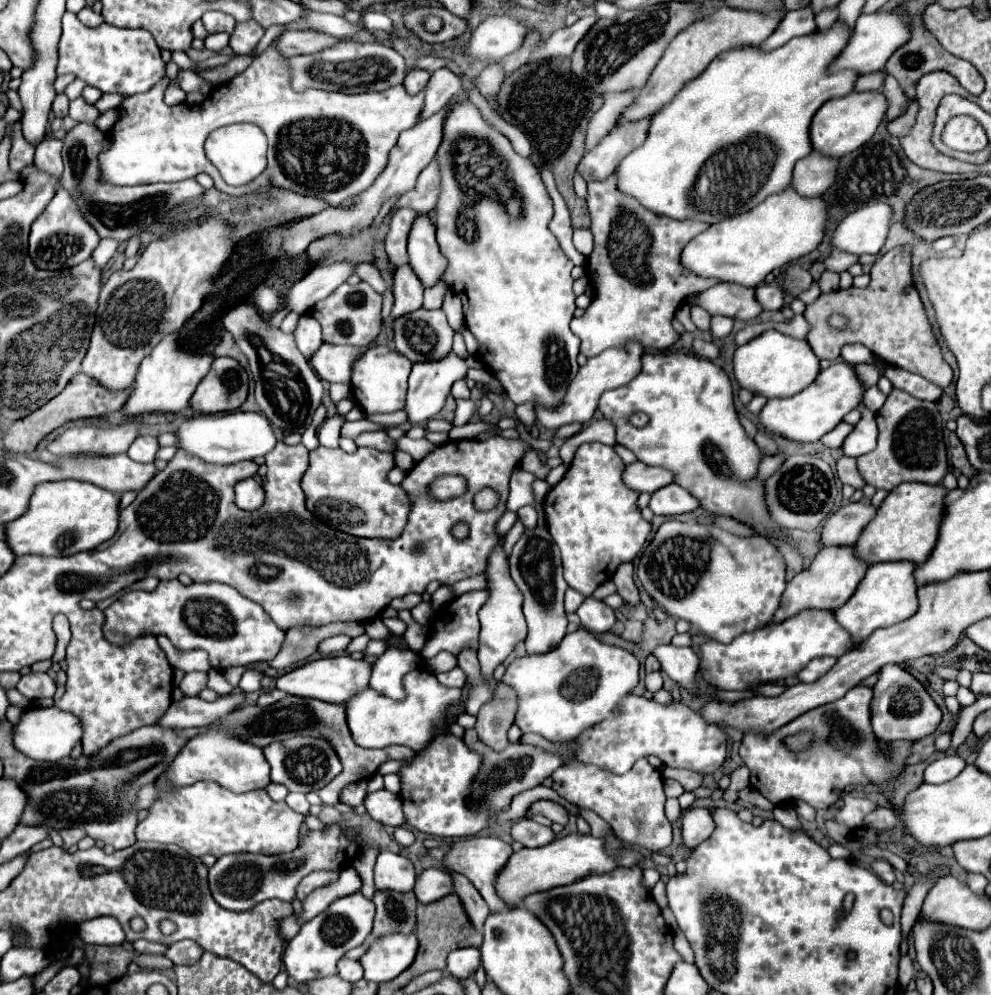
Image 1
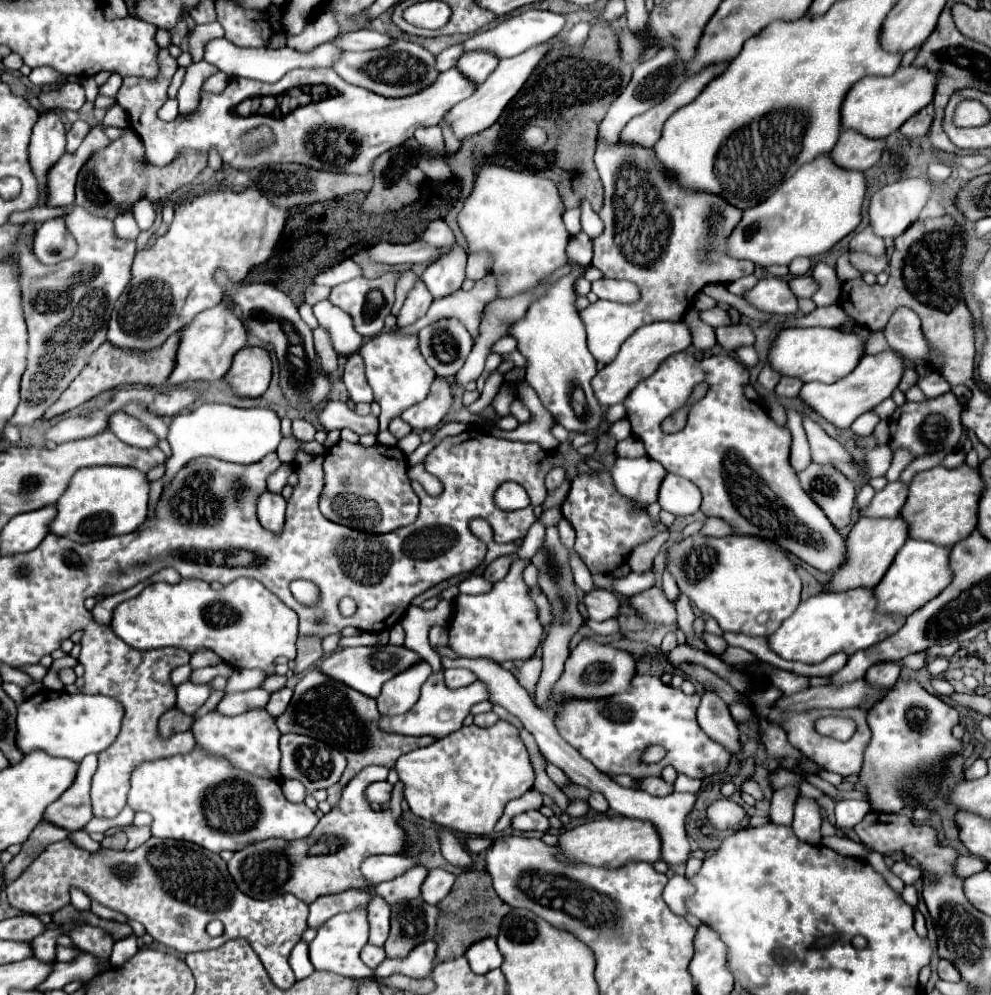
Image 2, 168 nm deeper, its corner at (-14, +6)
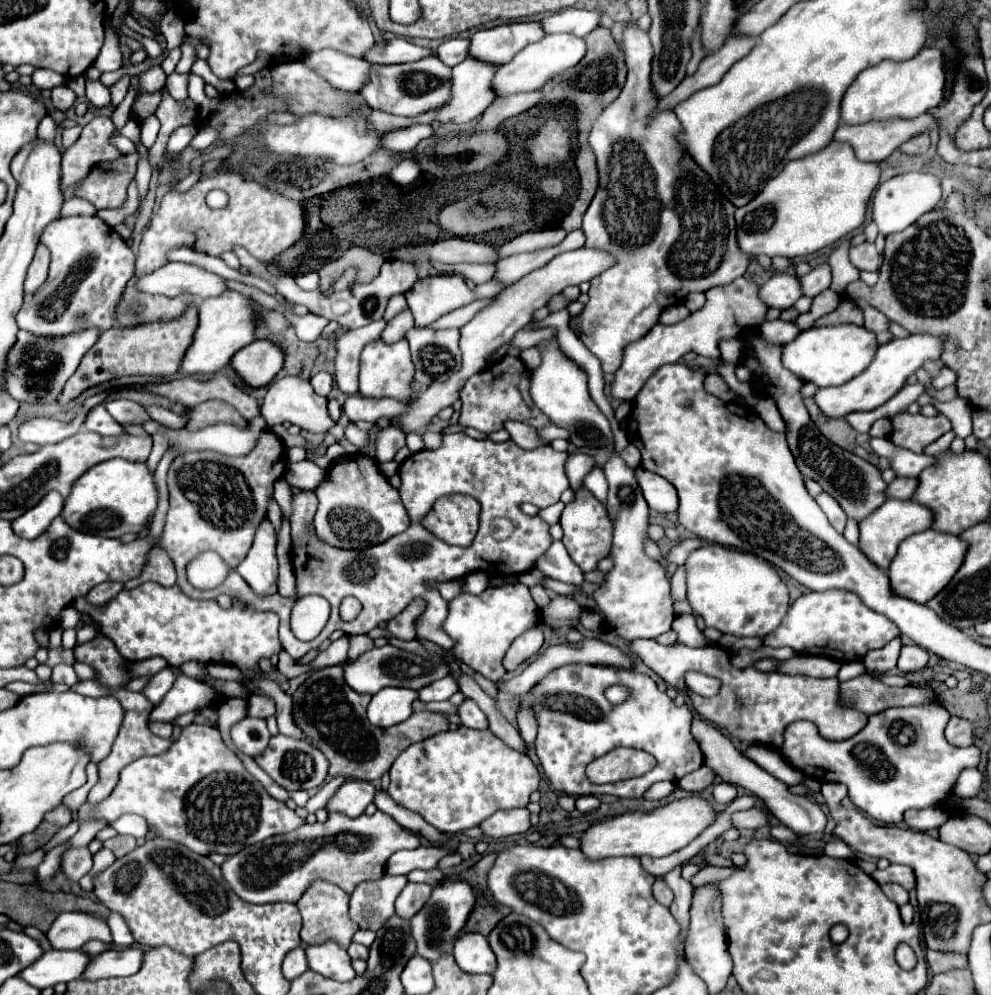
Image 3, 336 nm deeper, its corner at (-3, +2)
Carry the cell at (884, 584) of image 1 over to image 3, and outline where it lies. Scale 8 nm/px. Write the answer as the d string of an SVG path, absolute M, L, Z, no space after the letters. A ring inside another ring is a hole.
M927 529L923 533L915 533L899 543L897 555L891 561L889 567L889 585L895 595L911 599L915 603L927 603L933 599L957 573L959 563L963 563L963 553L967 549L967 543L961 541L957 535L939 533L933 529Z

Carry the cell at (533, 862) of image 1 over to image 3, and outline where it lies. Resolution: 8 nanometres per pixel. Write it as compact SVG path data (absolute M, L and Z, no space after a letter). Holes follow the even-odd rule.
M693 795L687 799L677 799L665 807L659 807L649 813L633 811L633 813L623 813L623 815L603 819L603 821L589 825L579 837L581 853L589 861L599 861L599 859L617 857L617 855L665 857L665 855L671 855L673 851L679 851L681 847L685 847L703 829L707 829L713 821L715 821L713 807L705 799Z

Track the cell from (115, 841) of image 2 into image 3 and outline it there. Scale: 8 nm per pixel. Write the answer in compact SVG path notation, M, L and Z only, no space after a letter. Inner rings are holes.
M117 835L113 839L103 841L103 847L111 849L117 857L121 857L121 855L125 855L127 851L131 851L137 845L135 845L135 837L131 837L131 835Z

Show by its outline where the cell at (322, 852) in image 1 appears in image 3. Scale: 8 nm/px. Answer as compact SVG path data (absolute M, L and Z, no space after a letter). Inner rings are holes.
M375 811L371 817L359 815L355 819L343 813L329 813L325 823L301 825L295 829L295 833L271 837L227 857L221 865L221 873L229 887L243 901L297 903L305 889L317 879L339 885L351 895L361 881L379 879L383 875L385 861L395 851L417 849L419 845L419 835L403 829L391 815L383 811Z

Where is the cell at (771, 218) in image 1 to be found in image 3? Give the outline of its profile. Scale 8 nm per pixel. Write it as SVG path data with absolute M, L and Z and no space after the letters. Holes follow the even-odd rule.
M831 141L825 149L805 155L797 161L789 161L783 171L773 177L767 187L745 207L739 207L735 211L737 219L737 245L745 255L759 257L805 257L811 255L827 245L833 245L841 237L847 237L865 221L867 201L879 183L879 167L871 163L863 163L855 157L853 149L849 145L839 145L837 141Z

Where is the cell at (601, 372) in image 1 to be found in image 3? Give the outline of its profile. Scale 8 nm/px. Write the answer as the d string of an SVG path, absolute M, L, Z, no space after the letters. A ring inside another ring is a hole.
M745 277L735 279L729 285L713 287L709 289L707 303L703 309L691 313L687 319L675 323L675 325L661 325L657 323L643 341L633 341L623 349L623 359L619 369L613 375L613 381L609 383L609 391L613 399L619 401L633 401L635 395L641 391L645 381L653 375L653 371L665 363L677 363L685 353L695 351L703 357L719 357L719 341L723 337L737 337L745 333L749 327L759 325L767 313L767 307L757 297L757 285L753 281L747 281Z

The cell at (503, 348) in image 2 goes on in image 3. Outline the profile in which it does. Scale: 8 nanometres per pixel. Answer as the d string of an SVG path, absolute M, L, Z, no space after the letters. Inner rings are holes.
M547 327L547 329L537 329L537 331L529 331L529 329L521 329L513 339L511 339L511 347L513 349L519 349L519 351L523 351L523 349L527 349L527 347L533 347L533 345L537 345L539 341L543 341L543 339L549 339L549 337L553 337L557 333L557 329L555 327Z

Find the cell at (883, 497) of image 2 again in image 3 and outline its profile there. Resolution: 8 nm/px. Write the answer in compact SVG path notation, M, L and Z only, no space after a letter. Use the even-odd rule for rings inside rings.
M897 477L893 483L887 485L885 497L887 497L887 499L905 501L905 499L909 499L909 497L913 495L915 485L917 485L917 479L903 479L903 477Z

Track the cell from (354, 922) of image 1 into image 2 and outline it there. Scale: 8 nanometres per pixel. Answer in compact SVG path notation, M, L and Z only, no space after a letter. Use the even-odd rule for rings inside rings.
M360 909L360 911L350 911L350 913L338 913L318 929L316 939L310 943L310 961L314 969L318 971L332 971L332 973L354 977L354 979L374 977L374 971L366 967L360 959L360 951L366 943L368 943L366 911Z

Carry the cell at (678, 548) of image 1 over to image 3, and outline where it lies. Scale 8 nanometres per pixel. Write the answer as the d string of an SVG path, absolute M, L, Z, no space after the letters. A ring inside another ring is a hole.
M703 545L689 553L685 561L687 573L687 601L693 613L701 615L707 627L713 627L721 633L737 635L737 637L765 637L775 631L789 609L789 591L781 581L779 573L763 559L757 559L749 553L739 553L731 547L723 545Z

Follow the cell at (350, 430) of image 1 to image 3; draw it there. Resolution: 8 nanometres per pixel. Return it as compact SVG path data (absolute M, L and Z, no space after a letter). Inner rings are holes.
M391 425L385 431L379 431L377 439L375 439L377 461L381 461L381 463L383 461L393 461L397 449L401 449L403 445L405 445L405 433L397 425Z

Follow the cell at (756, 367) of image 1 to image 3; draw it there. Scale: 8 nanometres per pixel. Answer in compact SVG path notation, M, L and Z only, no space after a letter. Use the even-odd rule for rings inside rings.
M859 325L811 327L783 345L783 367L801 381L815 383L817 387L837 387L867 369L877 347L875 333Z

